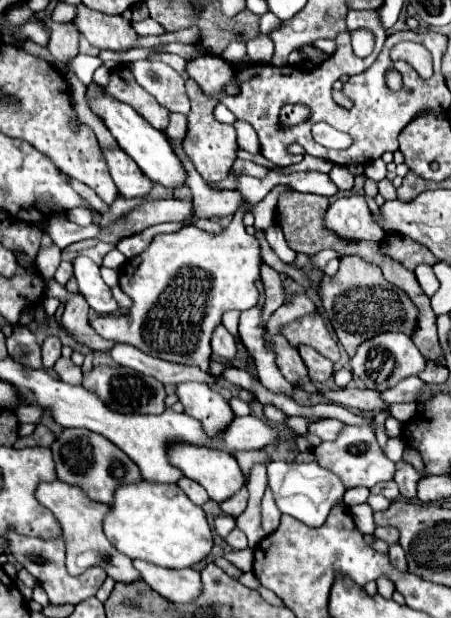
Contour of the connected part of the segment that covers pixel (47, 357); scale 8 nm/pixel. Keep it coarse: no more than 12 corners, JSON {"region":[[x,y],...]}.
{"region":[[50,335],[42,343],[42,365],[50,369],[60,359],[62,343]]}

